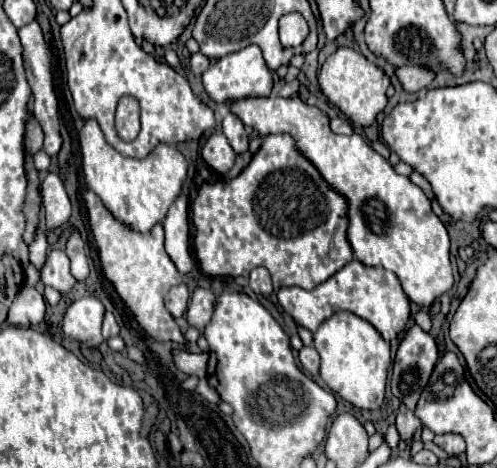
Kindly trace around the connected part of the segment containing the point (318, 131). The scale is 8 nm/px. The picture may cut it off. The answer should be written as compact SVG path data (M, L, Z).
M245 97L243 101L227 101L231 113L251 125L261 137L269 133L295 135L301 153L321 171L325 181L349 201L347 237L353 255L367 267L383 267L393 271L407 297L419 307L431 307L435 299L453 287L453 269L449 261L449 235L441 219L431 211L425 193L407 177L397 175L359 135L337 135L329 129L329 117L317 107L303 103L299 97Z

